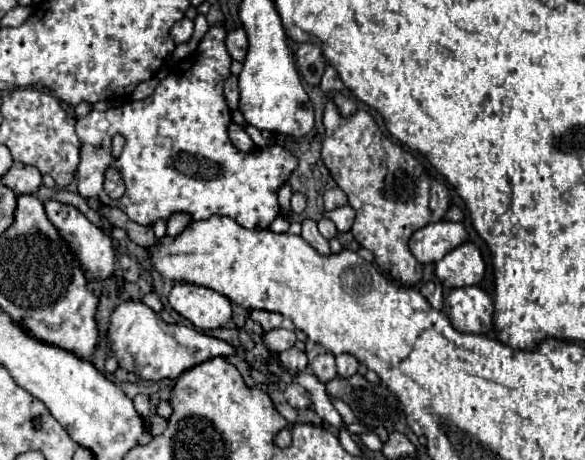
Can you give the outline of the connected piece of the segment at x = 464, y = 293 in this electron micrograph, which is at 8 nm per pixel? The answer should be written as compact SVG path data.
M480 287L452 289L444 313L462 333L490 333L494 329L494 301Z

